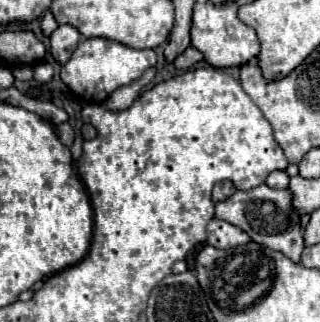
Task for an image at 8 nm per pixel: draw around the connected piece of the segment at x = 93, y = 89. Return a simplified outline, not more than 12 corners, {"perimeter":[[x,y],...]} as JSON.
{"perimeter":[[85,38],[61,80],[103,104],[157,62],[109,38]]}

